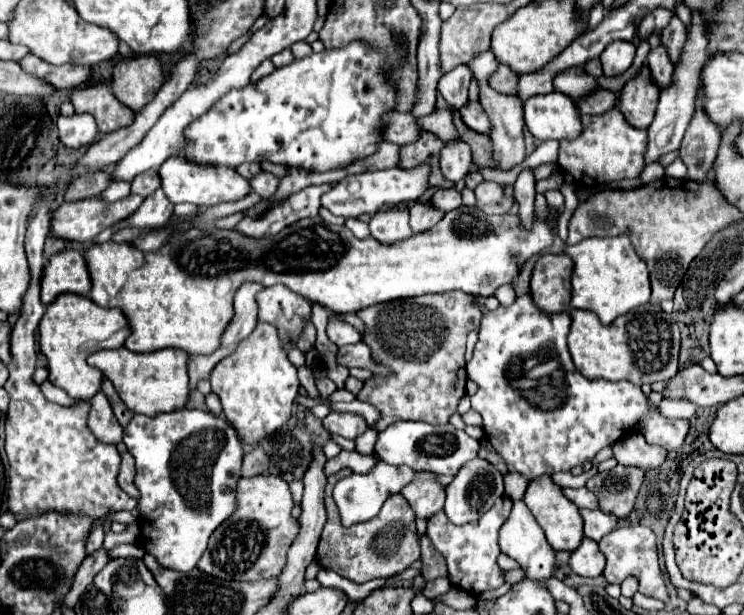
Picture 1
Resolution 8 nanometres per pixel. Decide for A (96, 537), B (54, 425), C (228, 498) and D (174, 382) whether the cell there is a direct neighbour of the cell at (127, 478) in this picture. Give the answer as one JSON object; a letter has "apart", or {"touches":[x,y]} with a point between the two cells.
{"A":"apart","B":{"touches":[119,485]},"C":{"touches":[134,474]},"D":"apart"}

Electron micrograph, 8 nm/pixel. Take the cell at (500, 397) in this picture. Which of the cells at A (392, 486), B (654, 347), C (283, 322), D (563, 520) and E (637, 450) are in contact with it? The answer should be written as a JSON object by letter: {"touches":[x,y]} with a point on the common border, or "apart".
{"A":"apart","B":{"touches":[583,374]},"C":"apart","D":{"touches":[540,476]},"E":{"touches":[654,444]}}

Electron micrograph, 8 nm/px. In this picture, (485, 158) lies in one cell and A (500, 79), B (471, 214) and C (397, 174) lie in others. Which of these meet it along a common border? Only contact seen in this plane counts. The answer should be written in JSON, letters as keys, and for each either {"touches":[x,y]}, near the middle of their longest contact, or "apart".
{"A":"apart","B":"apart","C":"apart"}

